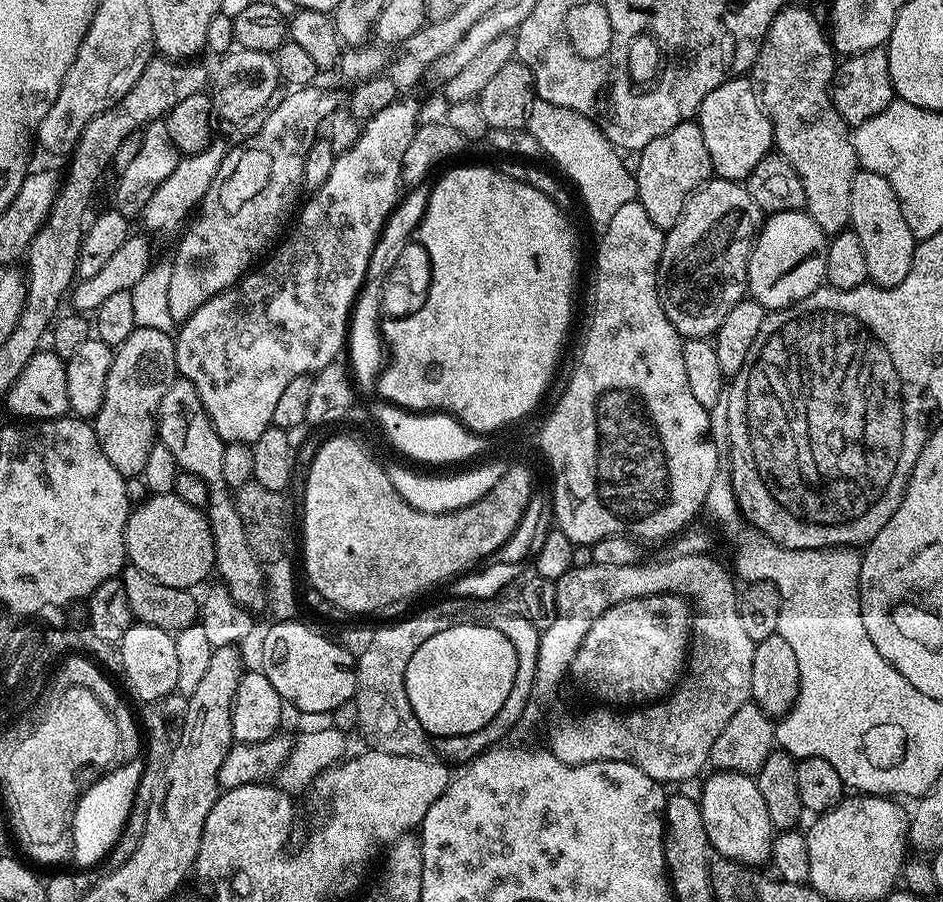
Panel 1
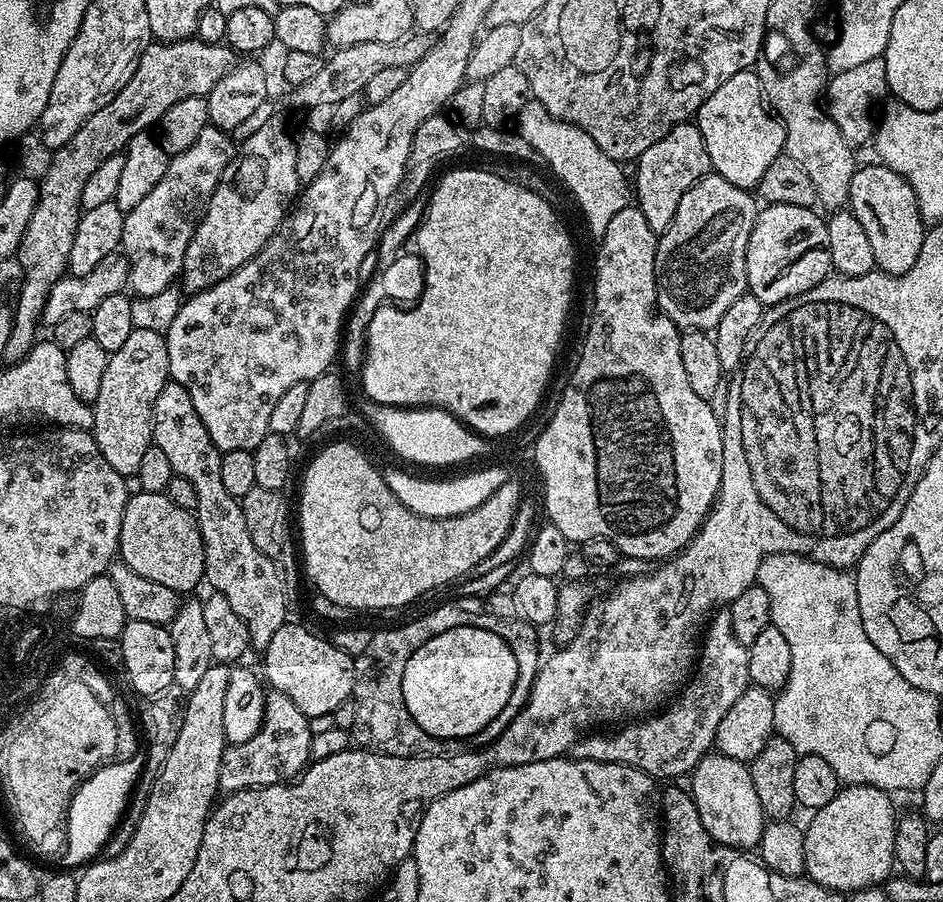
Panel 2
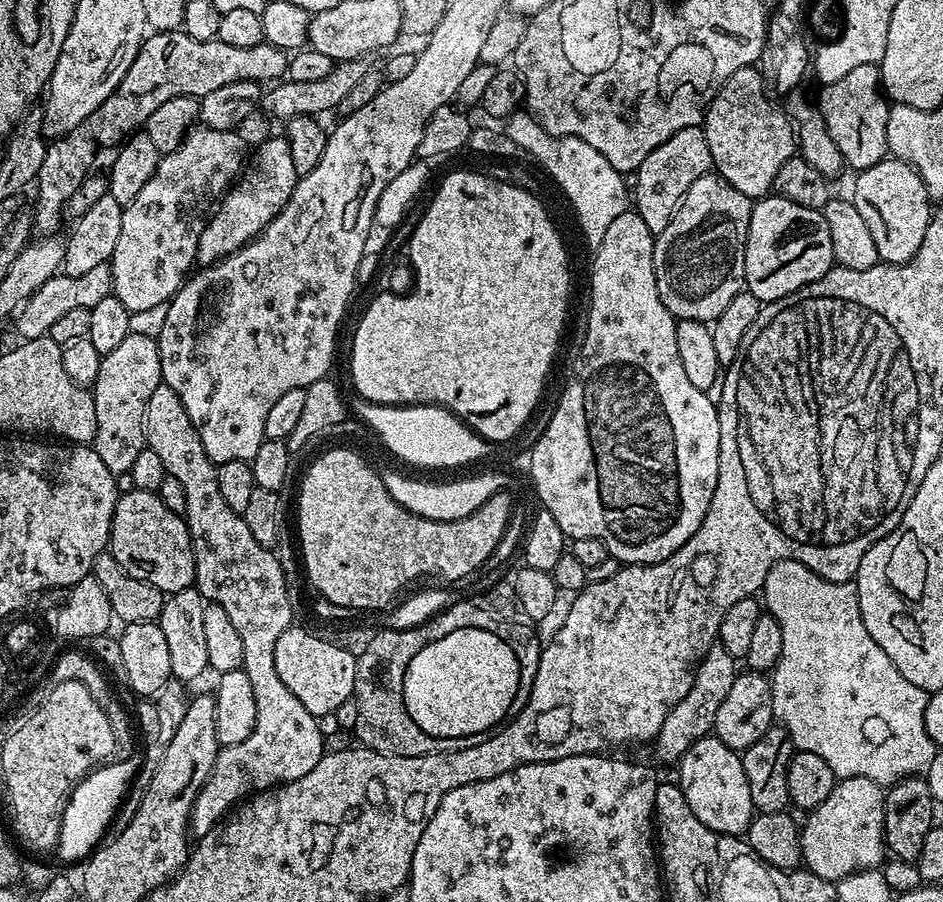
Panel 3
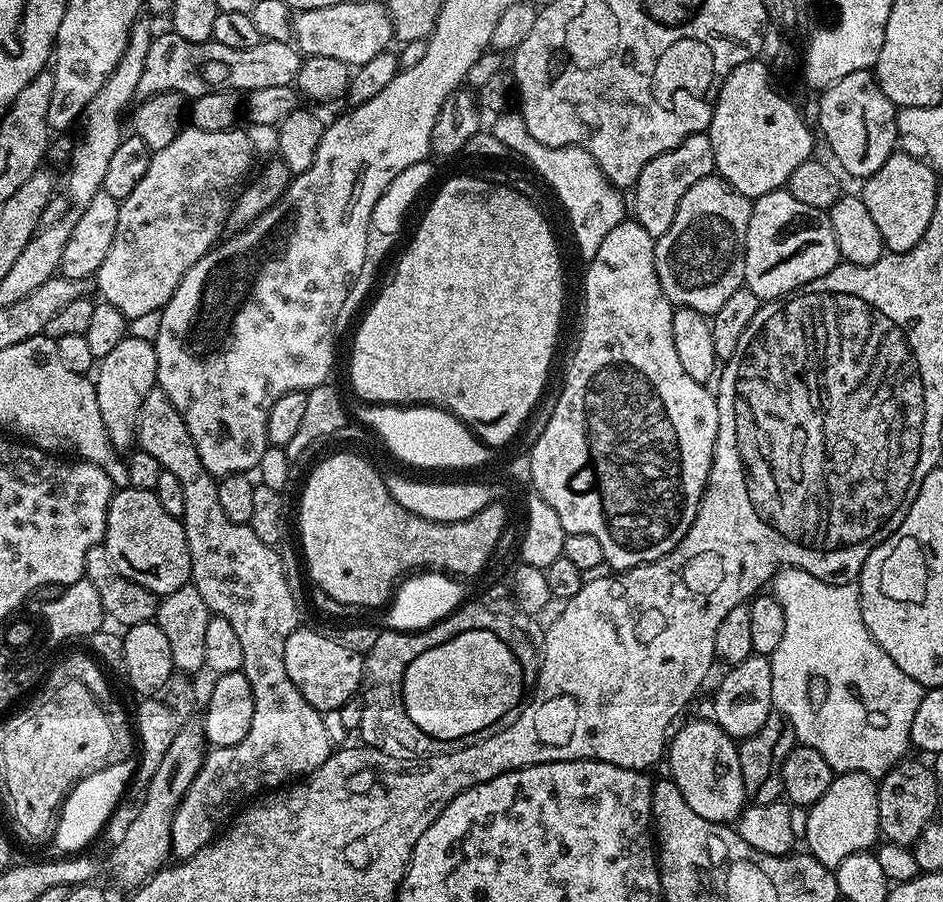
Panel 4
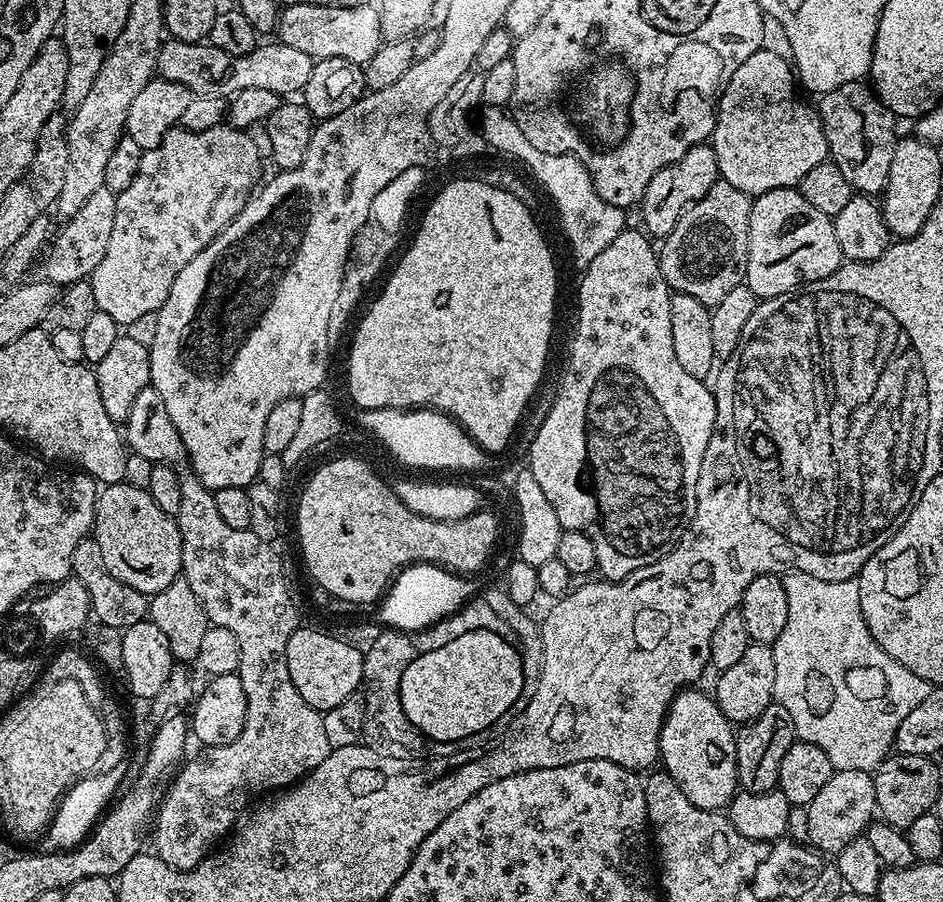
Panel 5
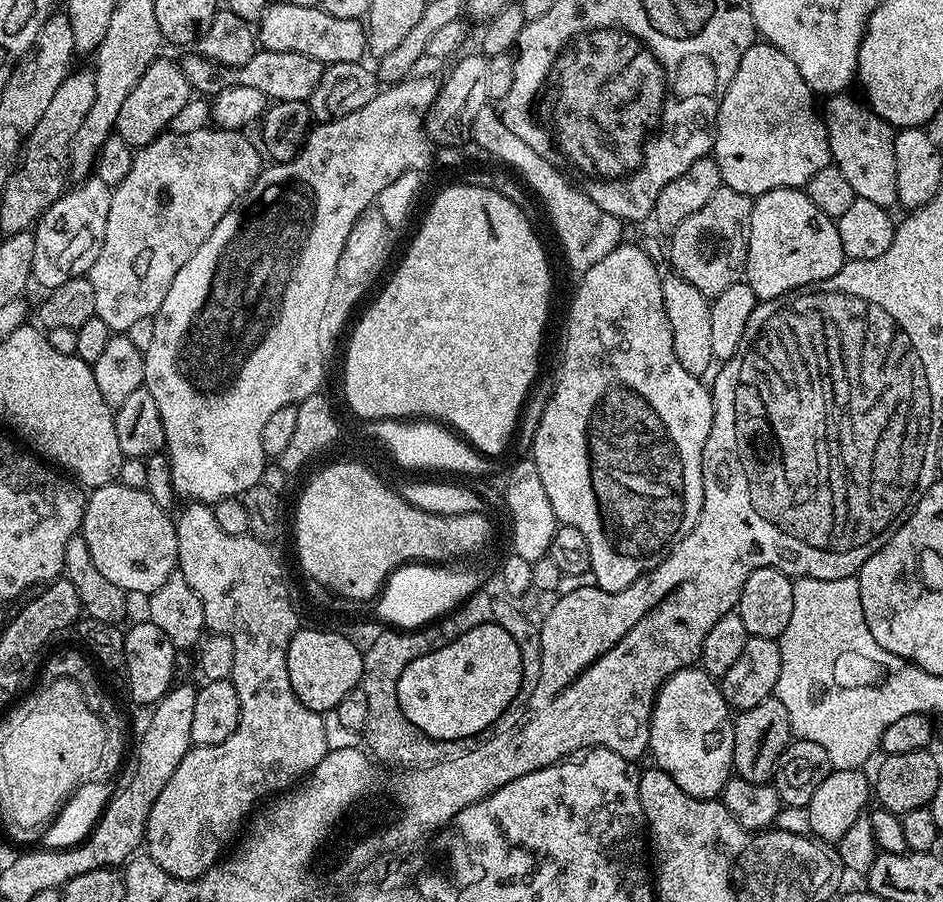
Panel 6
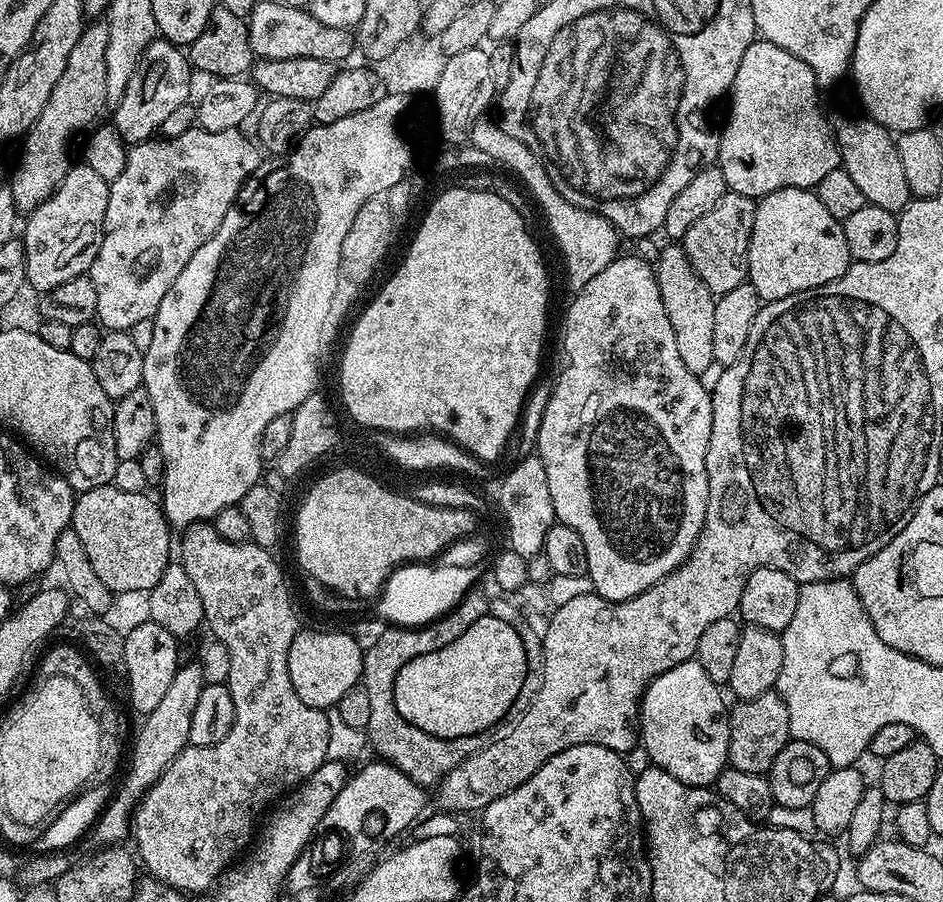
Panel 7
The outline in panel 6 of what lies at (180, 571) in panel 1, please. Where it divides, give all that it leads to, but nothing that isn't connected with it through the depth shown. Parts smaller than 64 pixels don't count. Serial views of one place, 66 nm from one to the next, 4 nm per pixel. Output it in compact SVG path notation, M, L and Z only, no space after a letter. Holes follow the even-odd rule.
M117 482L91 489L84 501L82 535L90 550L90 558L94 558L94 566L98 566L98 574L114 582L114 586L123 588L125 593L150 594L158 590L158 586L162 586L162 582L166 582L172 572L177 571L178 534L175 519L169 509L158 506L158 502L154 502L154 498L150 498L150 494L143 488L122 486Z

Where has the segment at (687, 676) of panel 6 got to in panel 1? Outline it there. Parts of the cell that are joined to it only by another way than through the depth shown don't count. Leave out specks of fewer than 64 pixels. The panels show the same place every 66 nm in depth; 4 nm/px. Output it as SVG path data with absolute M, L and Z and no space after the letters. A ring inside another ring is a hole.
M741 772L711 773L713 776L704 784L698 795L698 807L702 822L714 850L727 860L745 866L764 866L769 863L772 854L774 829L770 814L766 814L766 801L758 791L755 779L743 776Z

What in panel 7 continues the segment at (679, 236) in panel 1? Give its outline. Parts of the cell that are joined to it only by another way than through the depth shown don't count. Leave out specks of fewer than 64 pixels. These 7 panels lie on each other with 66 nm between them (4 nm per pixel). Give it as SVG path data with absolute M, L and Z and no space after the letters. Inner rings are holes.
M729 190L710 214L702 214L702 218L686 230L682 241L686 258L690 266L694 266L698 278L702 278L714 294L734 290L734 286L742 286L748 279L748 243L756 205L753 197Z

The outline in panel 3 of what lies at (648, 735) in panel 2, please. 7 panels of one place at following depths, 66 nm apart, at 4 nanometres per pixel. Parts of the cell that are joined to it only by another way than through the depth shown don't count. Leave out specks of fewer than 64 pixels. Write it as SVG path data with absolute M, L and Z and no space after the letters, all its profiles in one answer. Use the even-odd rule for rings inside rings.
M713 646L708 655L700 661L696 669L696 677L690 686L690 694L666 714L666 722L662 722L662 730L658 730L654 741L656 756L664 764L675 765L703 736L709 735L715 729L718 706L722 706L726 694L730 694L730 686L734 686L734 680L738 675L737 657L730 655L722 647Z

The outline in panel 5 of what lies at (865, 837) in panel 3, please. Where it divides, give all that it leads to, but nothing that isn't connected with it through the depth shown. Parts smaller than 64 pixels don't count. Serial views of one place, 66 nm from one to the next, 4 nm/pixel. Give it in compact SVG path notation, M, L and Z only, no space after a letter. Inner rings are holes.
M862 770L833 771L830 782L818 790L814 802L806 805L809 814L809 836L807 843L817 853L841 852L852 840L859 840L865 835L864 827L877 815L876 791L872 781L872 772Z

